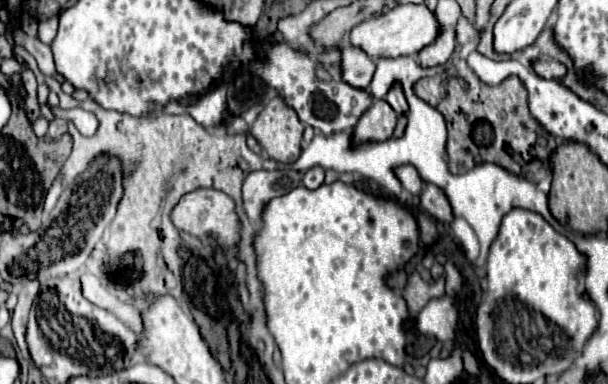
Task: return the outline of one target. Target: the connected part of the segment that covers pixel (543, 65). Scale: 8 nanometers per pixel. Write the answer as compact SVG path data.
M534 60L532 62L532 70L540 76L540 78L554 78L554 80L560 80L566 72L566 68L560 64L560 62L554 62L554 60Z

